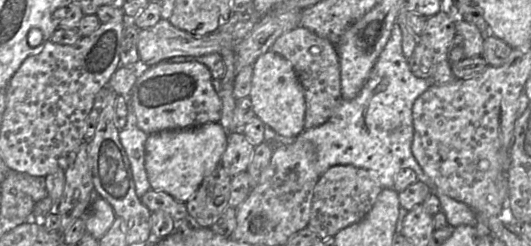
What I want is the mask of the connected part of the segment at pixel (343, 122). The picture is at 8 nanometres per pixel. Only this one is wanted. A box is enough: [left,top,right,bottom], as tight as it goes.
[297,23,477,225]

